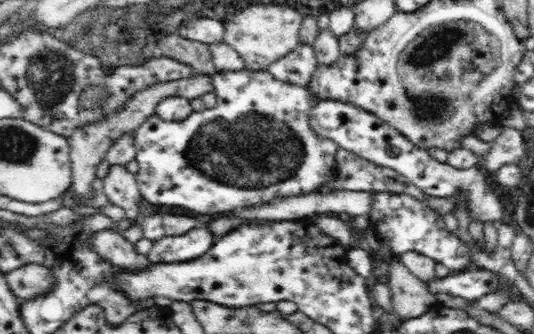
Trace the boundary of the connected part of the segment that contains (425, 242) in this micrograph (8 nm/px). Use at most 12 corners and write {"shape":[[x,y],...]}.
{"shape":[[375,193],[371,228],[397,255],[416,251],[452,272],[470,247],[424,201]]}

